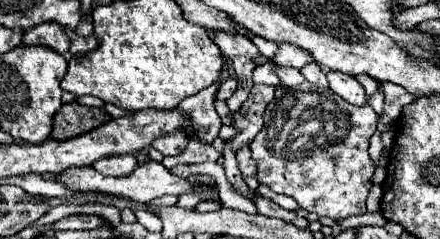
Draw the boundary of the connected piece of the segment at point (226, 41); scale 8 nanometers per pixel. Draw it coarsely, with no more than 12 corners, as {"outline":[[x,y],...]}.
{"outline":[[216,32],[214,42],[232,60],[238,90],[226,100],[236,112],[254,84],[260,52],[248,38]]}

